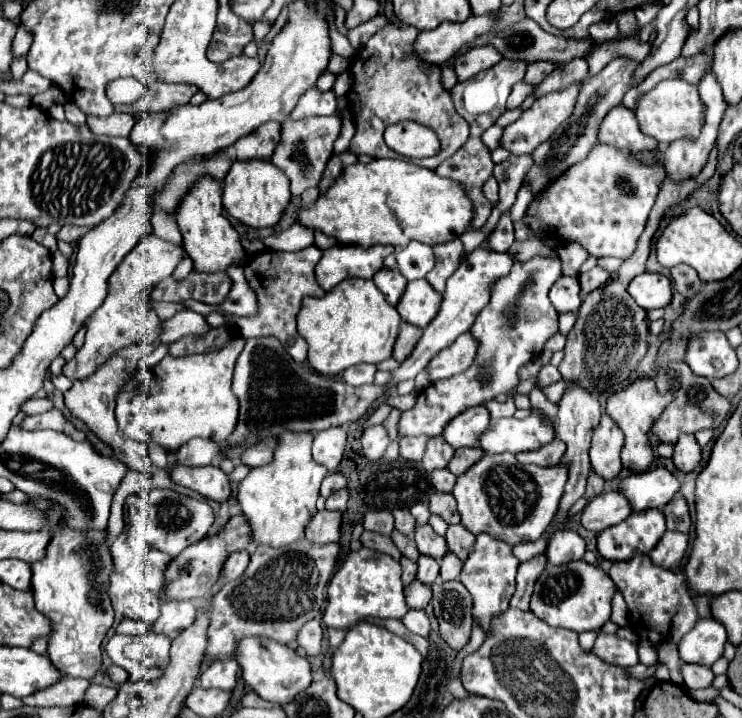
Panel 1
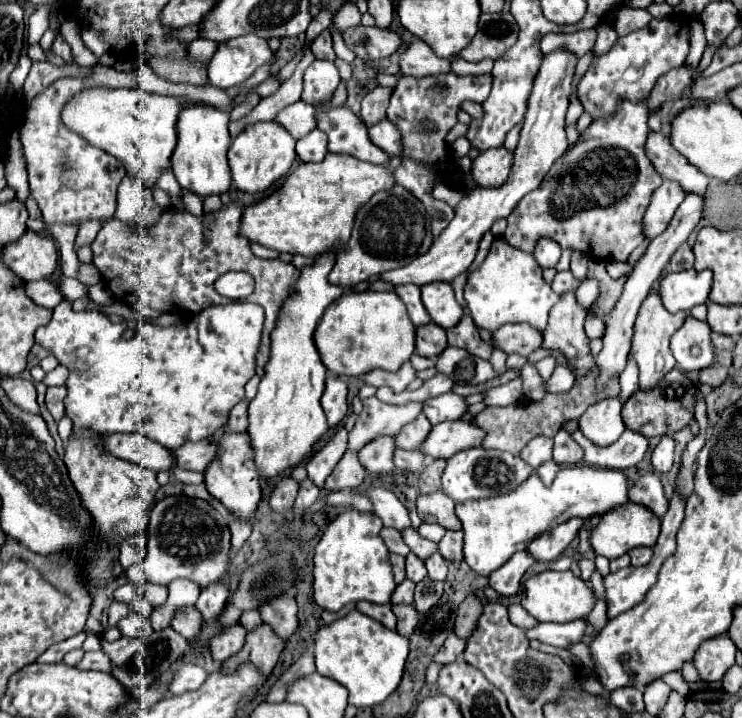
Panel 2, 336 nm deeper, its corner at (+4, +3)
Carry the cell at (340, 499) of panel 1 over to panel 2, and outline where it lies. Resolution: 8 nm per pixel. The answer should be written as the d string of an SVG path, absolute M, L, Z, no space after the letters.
M342 427L338 429L328 443L318 449L308 461L306 461L306 471L308 477L322 489L324 487L324 479L332 473L332 469L336 467L336 463L342 459L344 451L346 451L346 441L348 441L348 431Z

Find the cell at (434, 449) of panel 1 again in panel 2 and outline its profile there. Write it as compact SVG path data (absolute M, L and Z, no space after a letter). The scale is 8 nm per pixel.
M418 415L412 423L408 423L400 429L400 433L394 437L394 443L400 449L418 449L418 443L422 443L426 439L430 429L432 429L430 421L424 415Z

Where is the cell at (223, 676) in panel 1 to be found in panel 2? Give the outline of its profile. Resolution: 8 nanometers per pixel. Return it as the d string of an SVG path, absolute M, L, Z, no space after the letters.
M234 623L228 629L220 631L220 635L214 635L214 639L210 641L210 651L212 657L220 663L224 663L228 657L236 655L242 647L244 647L244 637L246 637L246 629L242 627L242 623Z

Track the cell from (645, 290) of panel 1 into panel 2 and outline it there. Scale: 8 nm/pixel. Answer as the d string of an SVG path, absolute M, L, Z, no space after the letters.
M680 271L668 273L660 281L662 303L668 311L690 311L694 305L702 305L708 299L712 287L712 271Z

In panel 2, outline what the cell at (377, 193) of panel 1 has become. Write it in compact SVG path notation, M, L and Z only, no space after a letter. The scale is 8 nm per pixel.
M328 153L320 163L300 163L286 177L280 189L276 189L258 203L246 205L240 221L240 235L268 249L274 249L276 245L276 251L282 249L284 253L300 253L304 257L314 257L348 239L356 207L360 207L360 203L366 203L376 191L392 187L392 183L394 183L392 171L384 171L382 167L376 167L374 163L368 161L358 161L356 157L346 153Z

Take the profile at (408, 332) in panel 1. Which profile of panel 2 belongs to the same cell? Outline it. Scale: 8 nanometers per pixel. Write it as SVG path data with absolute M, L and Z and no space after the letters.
M436 323L420 325L416 329L416 353L422 357L438 357L448 347L446 329Z

